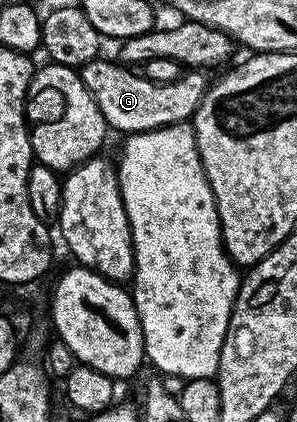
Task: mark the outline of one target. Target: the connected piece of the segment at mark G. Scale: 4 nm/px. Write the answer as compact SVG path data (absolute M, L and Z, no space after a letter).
M88 61L79 69L82 83L87 87L91 99L95 99L110 130L118 129L121 135L146 133L159 127L188 122L196 113L207 88L204 72L185 71L178 81L155 83L140 72L114 61Z

